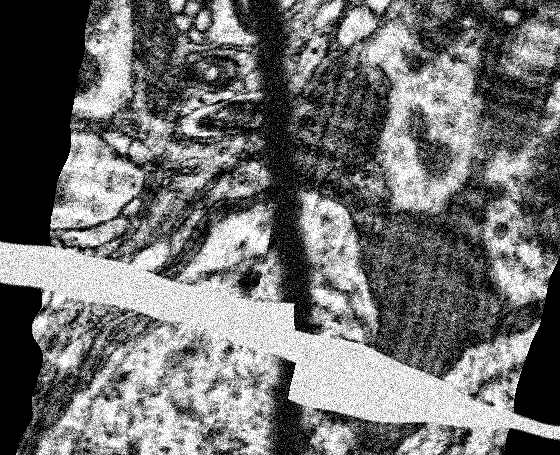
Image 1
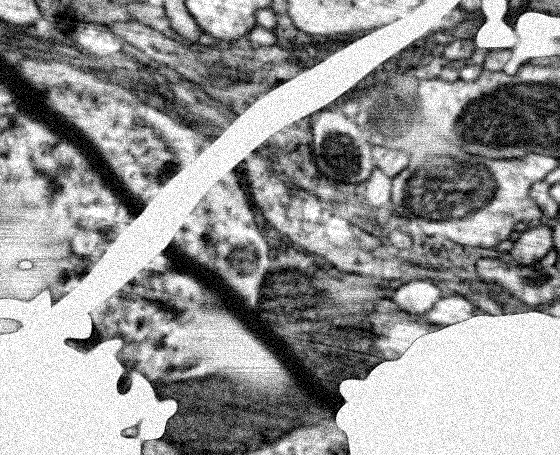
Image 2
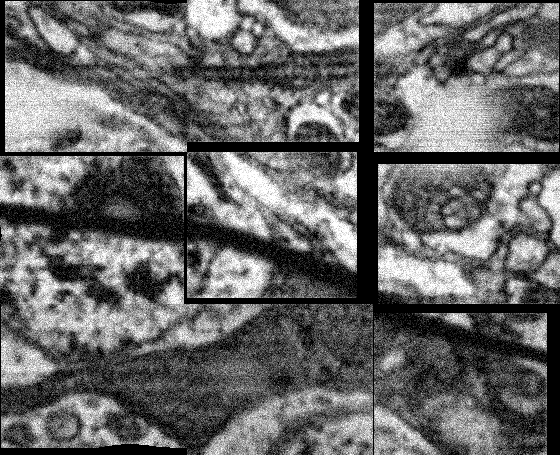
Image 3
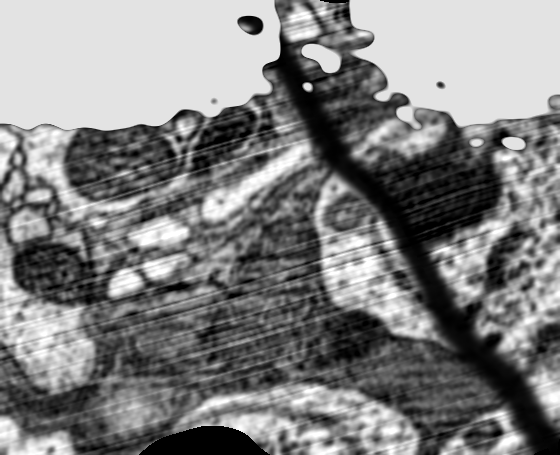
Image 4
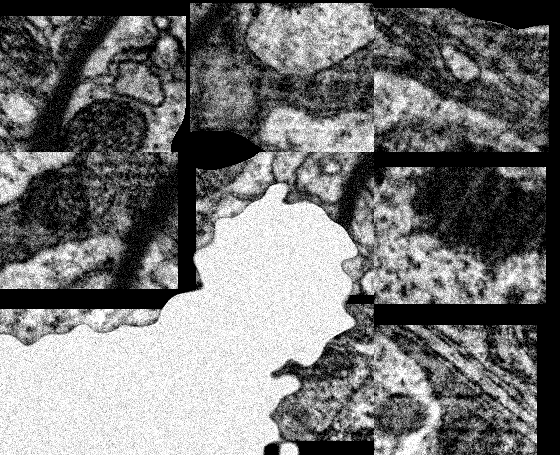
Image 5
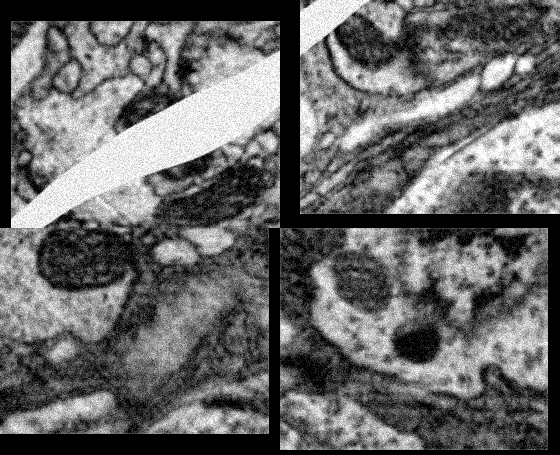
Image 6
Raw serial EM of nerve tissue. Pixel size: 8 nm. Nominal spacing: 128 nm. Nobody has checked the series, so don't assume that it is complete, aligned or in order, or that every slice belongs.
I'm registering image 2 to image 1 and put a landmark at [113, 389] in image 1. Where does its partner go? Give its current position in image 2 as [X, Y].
[78, 89]

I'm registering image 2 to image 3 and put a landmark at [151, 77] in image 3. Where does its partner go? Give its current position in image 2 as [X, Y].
[122, 55]

